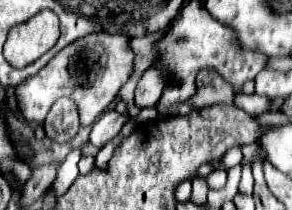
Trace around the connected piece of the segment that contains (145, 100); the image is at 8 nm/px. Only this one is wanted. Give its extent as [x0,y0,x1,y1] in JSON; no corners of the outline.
[135,68,163,108]

